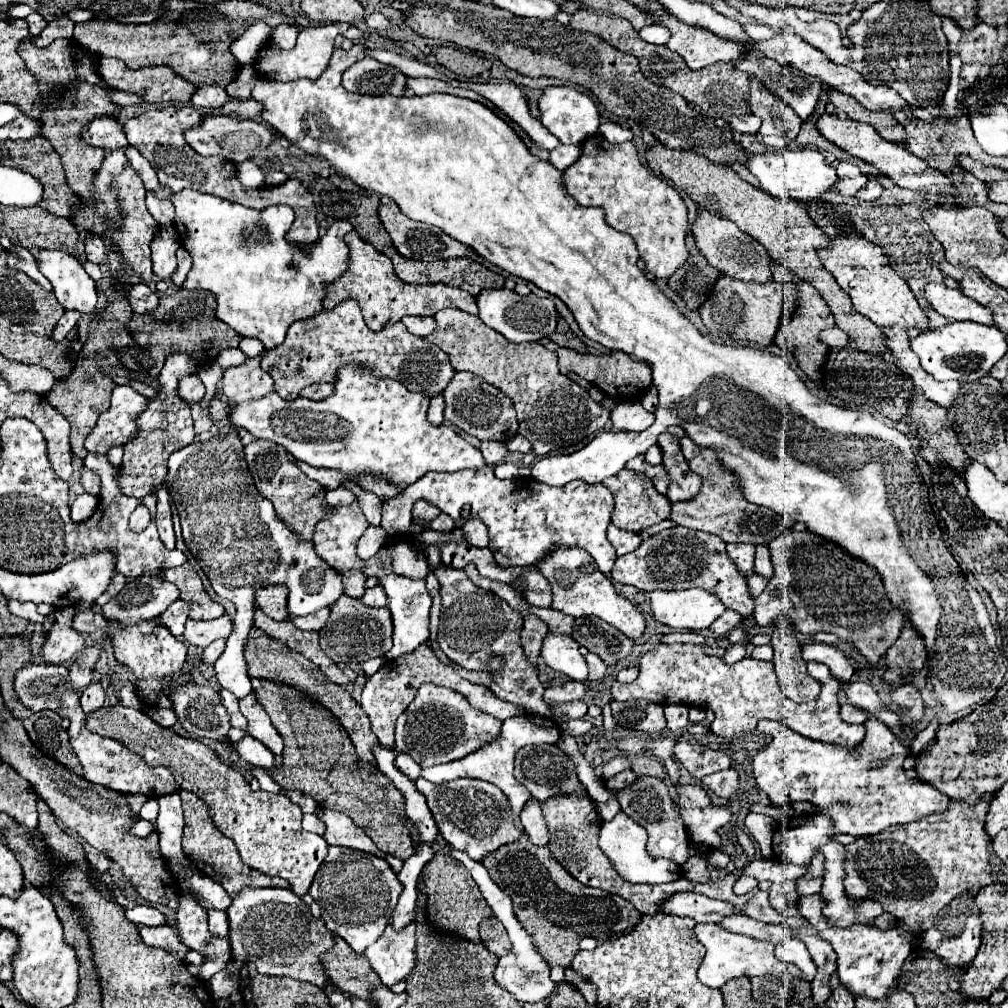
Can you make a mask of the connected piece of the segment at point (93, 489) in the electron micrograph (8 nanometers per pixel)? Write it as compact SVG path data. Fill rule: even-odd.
M83 467L83 469L81 469L81 481L83 481L83 487L85 487L87 493L91 493L91 495L99 495L99 487L101 487L101 483L99 483L97 473L93 473L93 471L89 471L87 467Z

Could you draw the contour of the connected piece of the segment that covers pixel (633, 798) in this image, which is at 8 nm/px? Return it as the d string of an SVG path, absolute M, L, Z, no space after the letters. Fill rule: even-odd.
M649 777L649 779L639 779L637 783L625 787L619 795L619 803L621 809L641 827L647 829L649 841L647 841L647 853L657 859L669 859L675 865L683 865L689 859L689 839L685 835L685 827L677 815L677 811L673 809L673 801L669 797L669 789L665 787L665 783L659 777Z

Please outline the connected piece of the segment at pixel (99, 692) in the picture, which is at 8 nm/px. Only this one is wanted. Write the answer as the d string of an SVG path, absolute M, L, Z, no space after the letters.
M93 681L83 693L81 693L81 707L85 713L91 713L99 709L105 701L105 689L101 687L99 681Z

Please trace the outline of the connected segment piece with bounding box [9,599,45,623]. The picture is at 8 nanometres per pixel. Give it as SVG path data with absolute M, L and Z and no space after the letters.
M9 599L9 609L13 609L15 615L25 617L31 623L45 623L45 615L41 615L37 611L35 603L21 603L21 601L15 601L15 599Z

